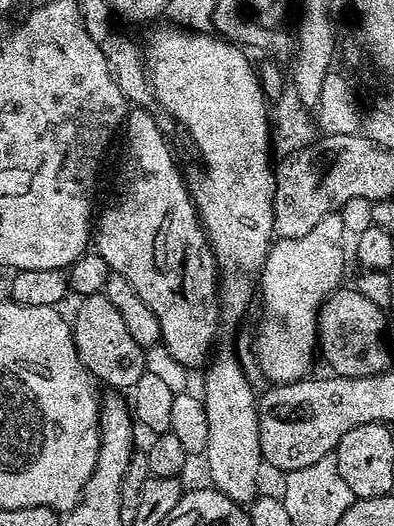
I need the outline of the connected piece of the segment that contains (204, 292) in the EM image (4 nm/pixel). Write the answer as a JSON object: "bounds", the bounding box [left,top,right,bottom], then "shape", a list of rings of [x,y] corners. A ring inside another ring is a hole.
{"bounds":[94,108,219,369],"shape":[[[133,108],[127,115],[124,126],[124,134],[126,133],[126,149],[124,151],[124,161],[120,167],[120,179],[122,181],[118,195],[114,201],[103,211],[101,217],[99,214],[96,225],[94,241],[98,243],[96,247],[97,254],[108,263],[109,268],[117,275],[124,276],[134,287],[135,292],[142,297],[146,305],[153,309],[155,317],[158,319],[160,327],[161,342],[170,352],[171,356],[180,363],[181,366],[195,369],[196,366],[203,366],[211,351],[212,343],[218,331],[219,321],[219,268],[216,265],[216,255],[213,253],[212,247],[209,245],[208,236],[202,227],[199,215],[196,212],[195,200],[192,198],[191,190],[184,183],[184,179],[176,165],[176,161],[172,155],[172,151],[161,131],[157,121],[154,119],[155,114],[149,110],[142,108]]]}

